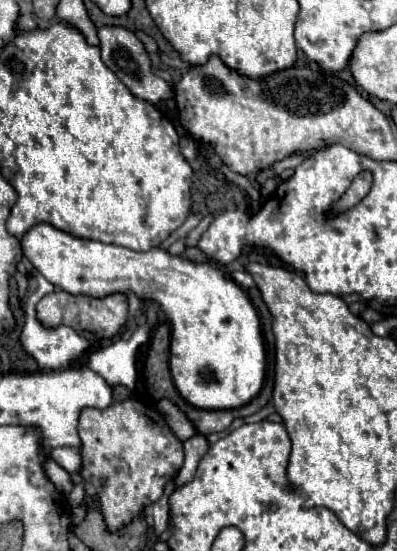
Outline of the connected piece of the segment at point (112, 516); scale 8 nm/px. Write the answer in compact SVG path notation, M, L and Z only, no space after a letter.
M125 399L125 401L113 403L113 405L107 407L107 409L83 409L83 411L81 411L81 417L79 417L77 429L79 429L79 437L81 437L81 477L83 477L83 485L85 485L85 499L83 499L83 505L87 507L87 511L101 507L99 511L101 511L101 515L103 515L103 521L105 521L105 527L107 527L109 533L115 533L115 531L119 531L123 525L129 525L129 523L143 511L143 507L147 507L147 505L159 501L159 497L163 495L163 489L165 489L167 481L171 481L171 479L179 473L179 469L183 467L183 443L175 437L175 433L171 433L169 425L165 423L163 415L161 415L157 409L147 407L147 405L143 405L143 403L135 401L135 399Z

